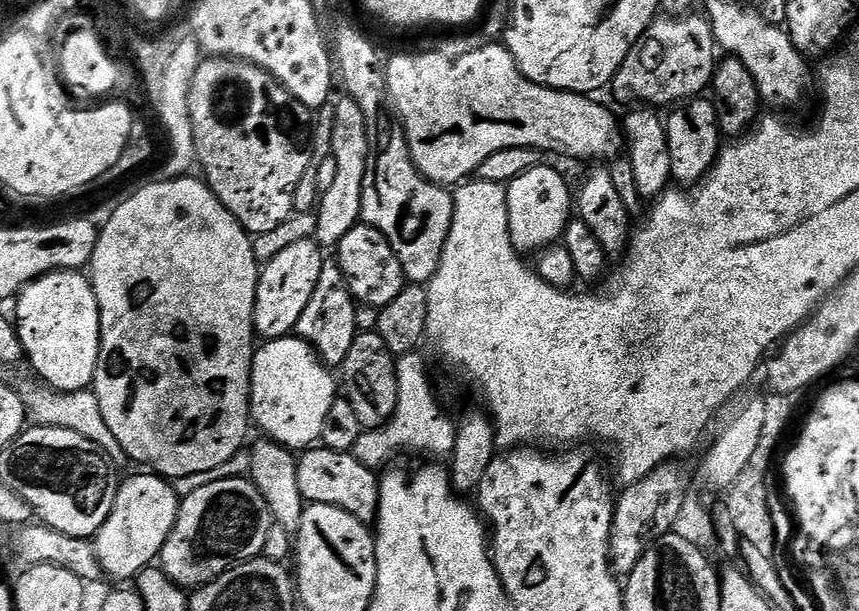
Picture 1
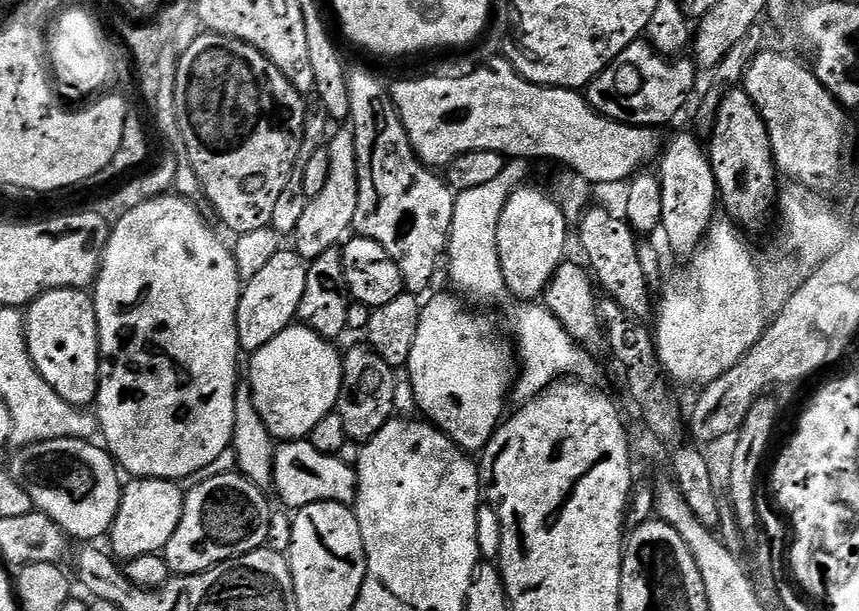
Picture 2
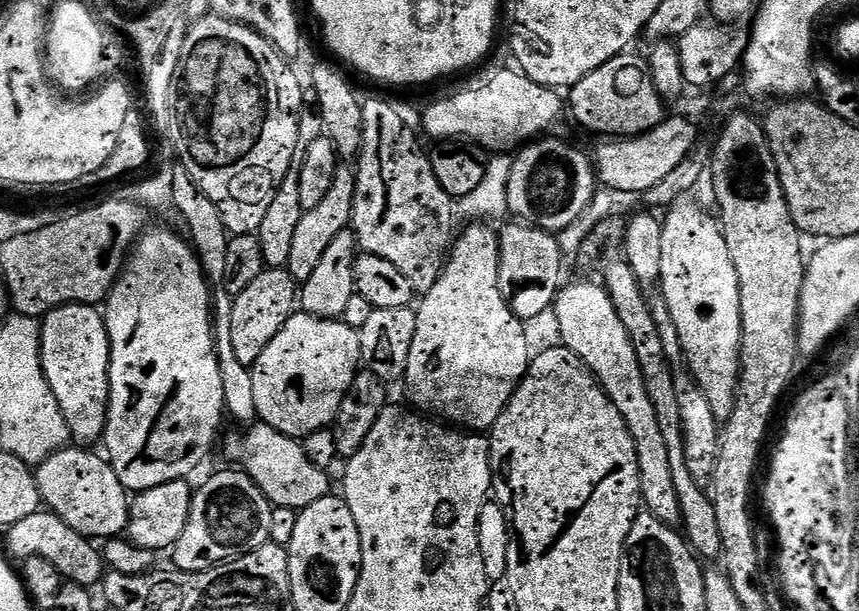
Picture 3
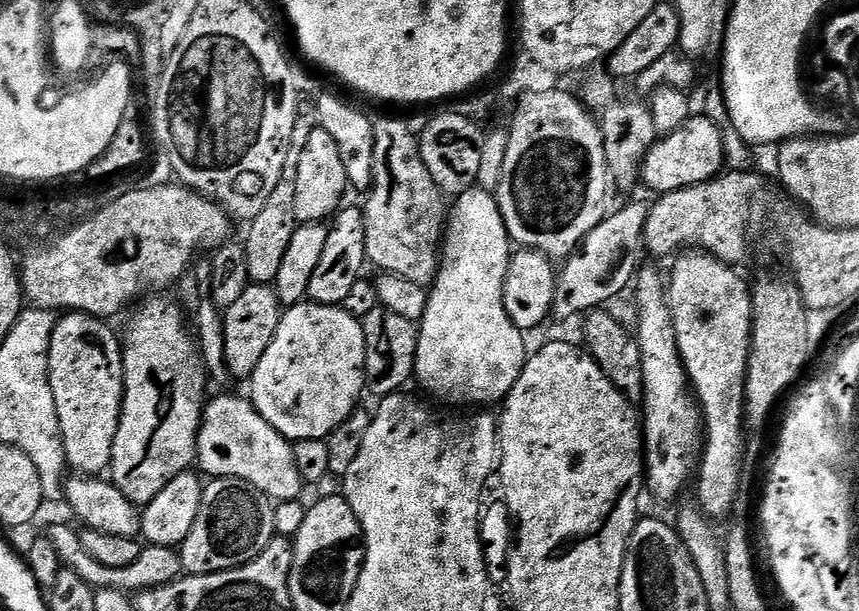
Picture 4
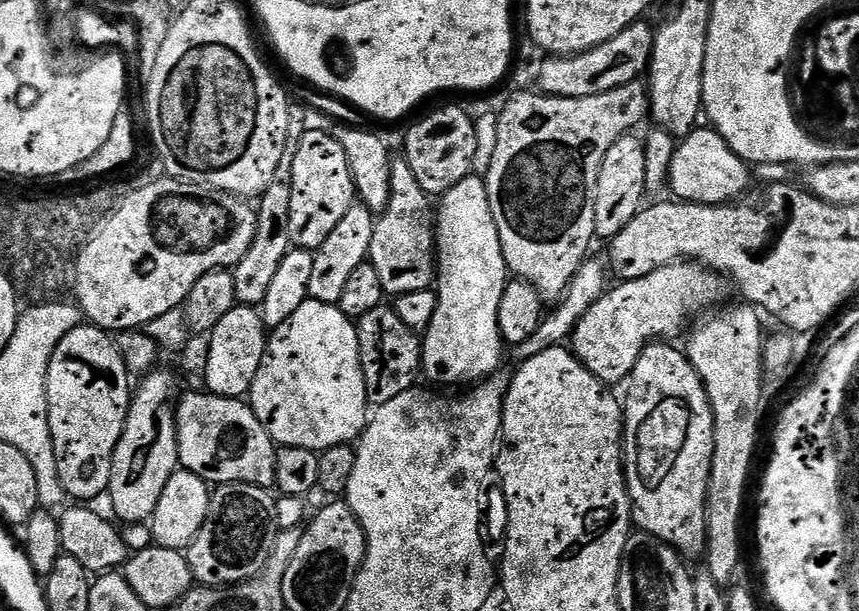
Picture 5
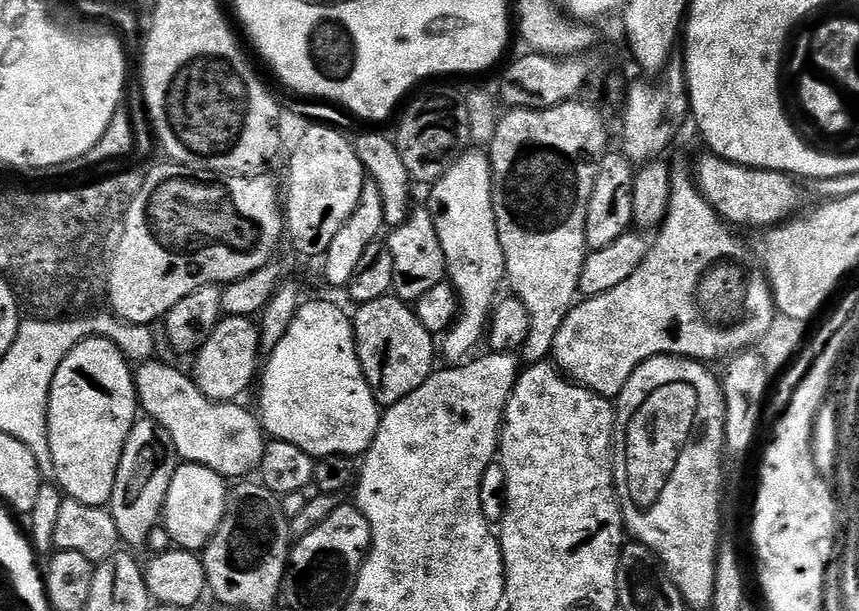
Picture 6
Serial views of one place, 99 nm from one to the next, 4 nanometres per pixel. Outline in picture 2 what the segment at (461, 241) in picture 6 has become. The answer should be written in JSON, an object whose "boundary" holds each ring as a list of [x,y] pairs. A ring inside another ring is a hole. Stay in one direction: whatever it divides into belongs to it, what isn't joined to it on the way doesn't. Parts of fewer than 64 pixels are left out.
{"boundary":[[[436,296],[429,304],[425,303],[421,307],[418,335],[414,338],[414,347],[410,349],[406,378],[412,383],[415,407],[421,408],[425,412],[423,415],[464,452],[480,454],[505,419],[504,407],[508,404],[508,396],[510,400],[518,376],[518,364],[514,359],[513,345],[508,345],[492,329],[491,322],[484,316],[467,312],[455,300],[457,297],[452,296]]]}

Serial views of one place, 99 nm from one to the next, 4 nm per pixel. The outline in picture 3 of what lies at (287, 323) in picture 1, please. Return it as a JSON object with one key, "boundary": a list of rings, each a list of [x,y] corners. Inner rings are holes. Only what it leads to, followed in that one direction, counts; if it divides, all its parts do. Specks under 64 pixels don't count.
{"boundary":[[[268,268],[242,294],[232,300],[233,317],[231,319],[231,345],[234,346],[235,357],[242,366],[251,369],[258,362],[262,350],[274,342],[274,338],[286,326],[298,304],[298,285],[287,270]]]}

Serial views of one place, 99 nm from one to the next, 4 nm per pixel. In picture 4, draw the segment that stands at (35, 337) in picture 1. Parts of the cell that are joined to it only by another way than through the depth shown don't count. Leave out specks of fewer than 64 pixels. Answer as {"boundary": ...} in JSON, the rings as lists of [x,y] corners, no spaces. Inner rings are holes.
{"boundary":[[[68,312],[56,321],[48,355],[48,386],[54,394],[62,442],[68,468],[81,476],[99,477],[109,471],[114,450],[114,438],[120,425],[120,407],[124,405],[124,353],[122,340],[107,328],[103,319],[84,312]]]}

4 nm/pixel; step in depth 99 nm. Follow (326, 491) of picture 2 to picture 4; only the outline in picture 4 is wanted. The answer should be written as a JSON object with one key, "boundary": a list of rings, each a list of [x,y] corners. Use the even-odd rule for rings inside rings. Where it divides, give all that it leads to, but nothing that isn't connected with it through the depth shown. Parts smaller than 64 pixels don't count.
{"boundary":[[[216,396],[205,403],[204,417],[196,435],[196,464],[205,477],[244,480],[273,502],[300,500],[300,491],[305,491],[306,488],[303,478],[298,474],[298,468],[294,466],[292,444],[285,436],[278,434],[278,430],[274,430],[274,426],[270,426],[270,422],[262,418],[251,399],[245,397],[243,400],[240,396]]]}

